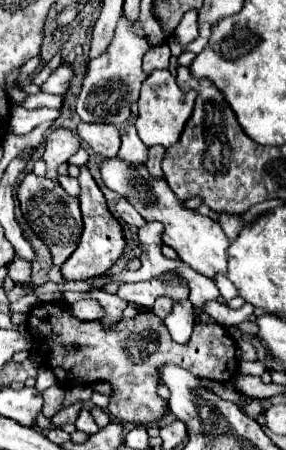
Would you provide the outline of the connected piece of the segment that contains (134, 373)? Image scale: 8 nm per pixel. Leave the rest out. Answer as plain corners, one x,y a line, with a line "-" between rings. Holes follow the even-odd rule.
50,302
50,304
36,304
30,310
28,316
28,330
30,334
46,344
46,358
44,358
44,366
52,368
58,384
62,388
76,388
76,386
90,386
94,382
110,382
112,384
112,396
110,396
110,404
108,404
108,412
118,418
120,422
134,422
134,424
150,424
156,420
162,420
162,416
168,410
168,402
162,400
156,394
156,386
160,384
160,376
156,376
156,370
160,370
160,364
164,362
172,362
184,370
190,370
192,374
200,376
200,378
212,378
212,380
220,380
220,364
222,364
222,378
228,374
228,368
236,368
230,366
230,360
236,358
236,342
228,336
228,332
220,326
220,324
194,324
194,332
188,344
176,344
164,322
148,312
138,312
138,316
134,316
132,320
120,320
110,328
104,328
100,322
82,322
78,320
70,308
-
78,344
78,350
66,350
68,346

